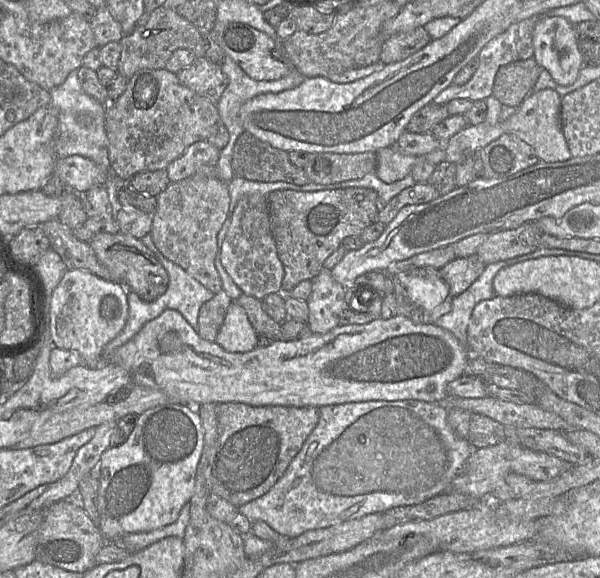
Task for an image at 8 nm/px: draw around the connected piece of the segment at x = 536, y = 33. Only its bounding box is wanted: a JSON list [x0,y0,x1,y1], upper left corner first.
[532,16,584,86]

